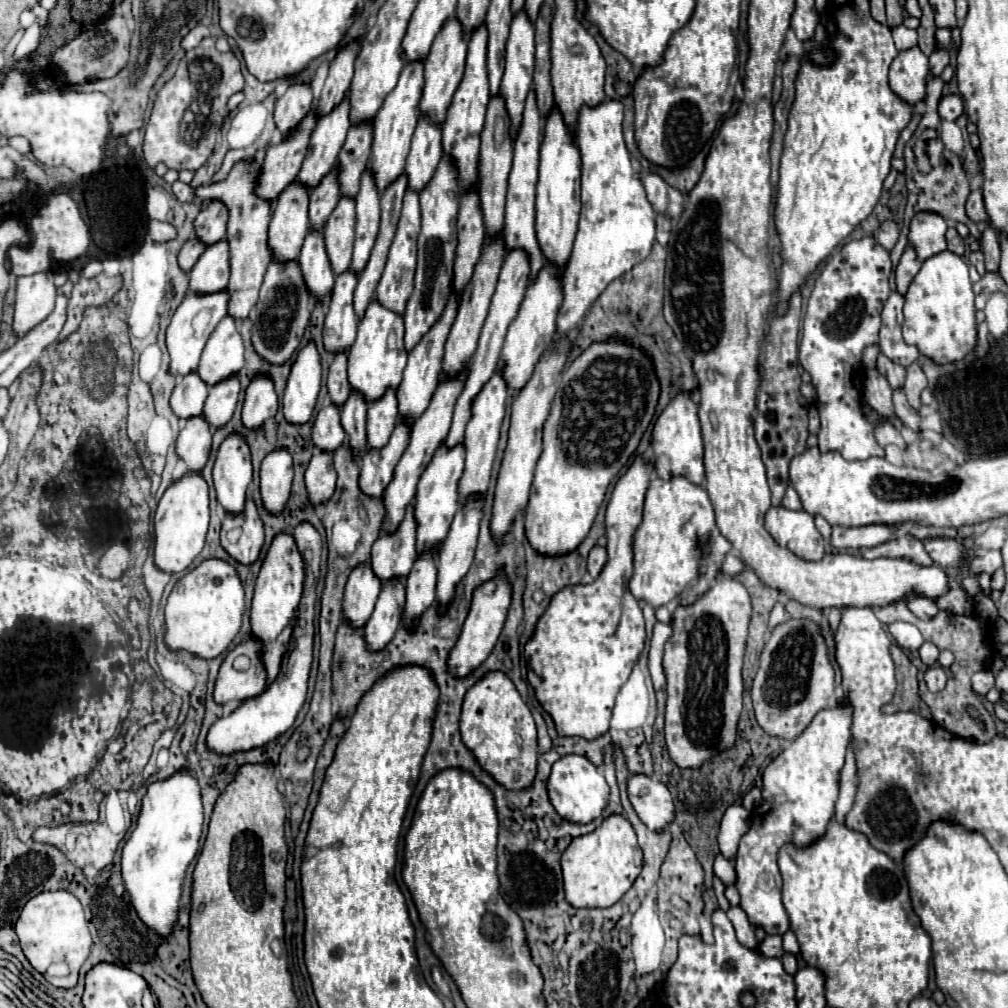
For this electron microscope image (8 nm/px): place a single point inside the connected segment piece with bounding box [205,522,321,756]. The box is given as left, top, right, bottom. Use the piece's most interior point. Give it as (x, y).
(255, 722)

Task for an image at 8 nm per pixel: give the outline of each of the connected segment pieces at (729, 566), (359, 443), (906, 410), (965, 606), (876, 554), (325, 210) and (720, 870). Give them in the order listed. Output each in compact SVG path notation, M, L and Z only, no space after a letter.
M727 554L725 562L723 562L723 572L729 574L729 576L737 576L743 570L745 570L745 562L741 558L735 558L735 556Z
M351 392L349 400L341 406L341 426L347 434L349 448L357 448L361 456L367 452L365 416L367 416L367 402L363 400L361 394Z
M903 388L893 390L893 404L895 404L895 414L901 418L901 422L903 422L907 428L911 428L911 430L917 432L917 430L919 430L919 424L921 424L921 416L909 406Z
M947 568L945 572L949 576L949 588L947 588L947 592L943 596L939 596L935 600L935 604L939 608L955 612L955 614L969 614L969 612L973 612L973 600L967 598L967 594L963 592L957 572L951 570L951 568Z
M911 534L893 538L889 542L885 542L885 544L863 550L861 556L863 558L903 558L903 560L911 560L911 562L915 562L919 566L933 566L935 564L931 560L931 556L927 554L923 542L917 540Z
M331 170L317 188L313 188L313 192L309 194L309 222L311 222L311 230L319 232L327 218L331 216L331 212L335 210L339 202L339 182L337 182L337 172Z
M721 854L715 858L715 874L721 878L723 884L735 884L735 872L733 872L733 862L723 858Z

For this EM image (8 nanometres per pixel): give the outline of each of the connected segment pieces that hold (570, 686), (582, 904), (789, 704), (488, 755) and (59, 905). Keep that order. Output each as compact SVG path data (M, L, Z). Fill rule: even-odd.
M637 456L629 470L617 480L611 500L605 512L607 524L607 554L609 560L599 574L599 578L591 584L577 584L565 586L557 596L553 596L549 608L539 618L533 638L525 644L527 654L527 681L534 689L541 706L551 714L555 720L555 728L561 736L581 736L587 740L599 738L609 730L611 710L615 704L615 696L619 688L627 682L633 666L643 654L645 648L645 622L639 608L639 602L629 592L627 582L633 574L633 552L631 552L631 536L635 528L641 524L643 500L649 486L649 478L653 472L653 462Z
M609 816L593 832L571 840L561 856L565 900L573 908L609 908L623 898L641 874L637 836L625 816Z
M789 618L777 624L761 650L759 670L751 686L759 726L769 736L795 738L809 726L819 710L829 706L833 690L835 670L819 624L809 618Z
M503 672L485 674L467 694L461 714L461 740L485 772L503 788L529 788L537 776L537 730L533 716Z
M41 892L31 898L17 920L17 936L23 954L49 984L57 988L75 988L79 970L89 956L91 934L85 922L81 902L71 892Z

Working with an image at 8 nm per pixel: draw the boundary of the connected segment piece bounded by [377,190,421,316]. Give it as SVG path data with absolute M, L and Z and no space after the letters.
M407 190L405 192L405 200L403 200L403 212L399 218L399 226L397 226L397 234L395 240L391 244L389 250L389 260L385 266L385 272L379 280L377 286L377 302L393 312L397 312L399 316L405 312L405 304L409 294L413 292L413 274L415 274L415 258L417 258L417 234L419 234L419 222L421 222L421 214L419 214L419 194Z

